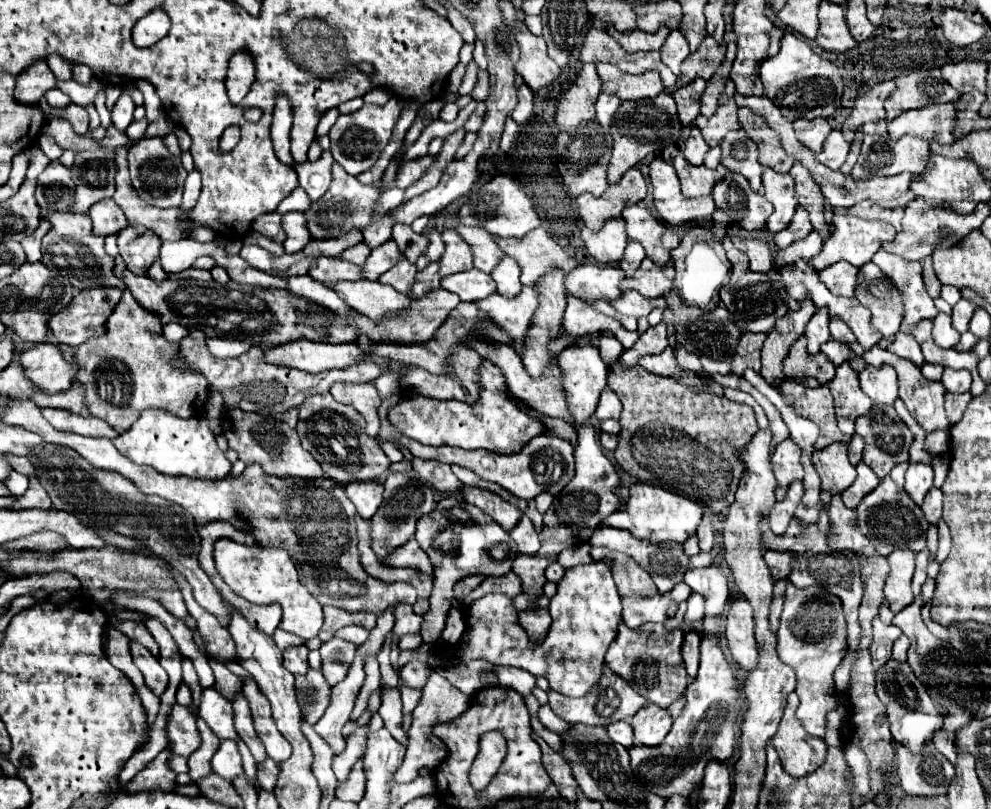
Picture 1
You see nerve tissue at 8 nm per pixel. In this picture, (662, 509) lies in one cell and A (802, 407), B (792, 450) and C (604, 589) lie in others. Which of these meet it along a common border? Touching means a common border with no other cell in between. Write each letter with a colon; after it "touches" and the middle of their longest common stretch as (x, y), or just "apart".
A: apart
B: apart
C: apart

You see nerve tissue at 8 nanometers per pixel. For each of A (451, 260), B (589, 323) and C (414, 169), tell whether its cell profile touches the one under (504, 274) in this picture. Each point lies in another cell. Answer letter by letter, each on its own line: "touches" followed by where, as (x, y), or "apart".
A: apart
B: apart
C: apart

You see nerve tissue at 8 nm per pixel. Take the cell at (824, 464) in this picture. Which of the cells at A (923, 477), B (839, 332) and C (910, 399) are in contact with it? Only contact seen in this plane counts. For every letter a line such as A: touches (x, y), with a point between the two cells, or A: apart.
A: apart
B: apart
C: apart

